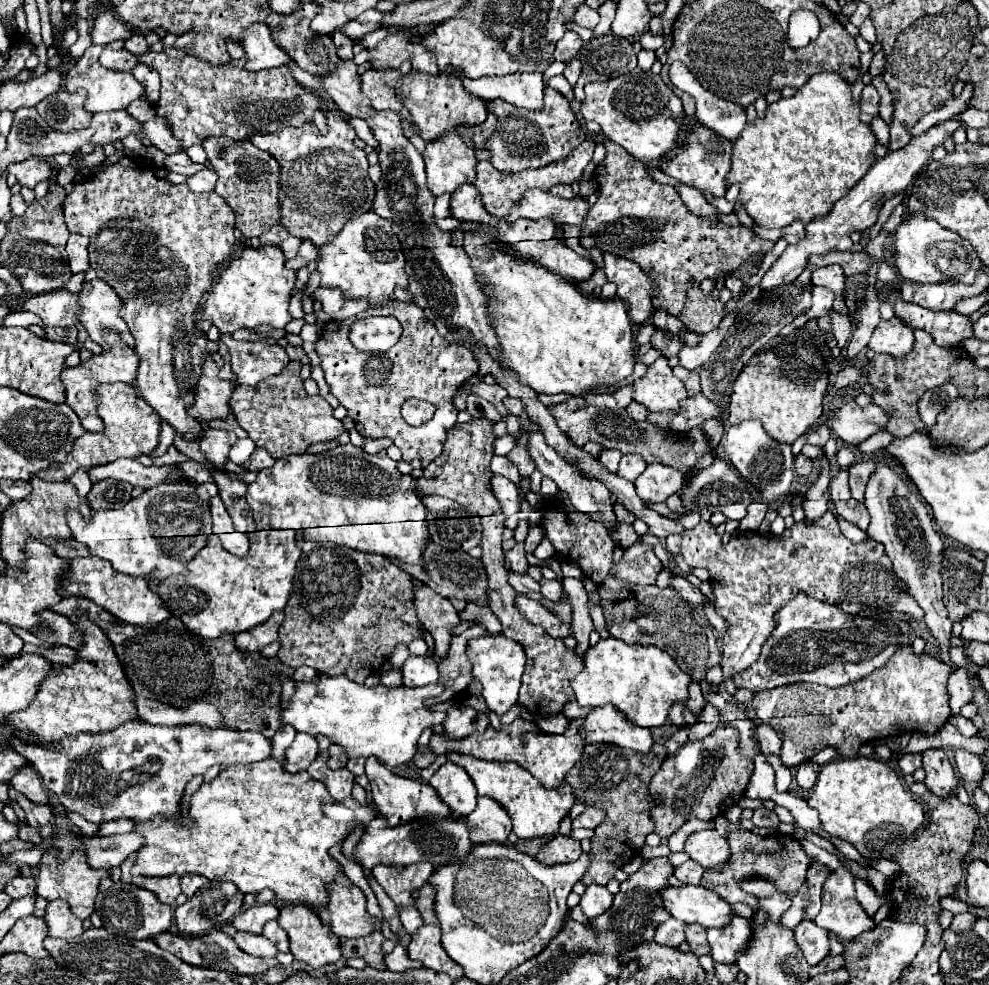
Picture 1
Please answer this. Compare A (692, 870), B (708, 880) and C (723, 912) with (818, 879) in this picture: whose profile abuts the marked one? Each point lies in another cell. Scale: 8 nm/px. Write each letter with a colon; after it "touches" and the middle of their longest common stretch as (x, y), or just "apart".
A: apart
B: touches (805, 874)
C: apart

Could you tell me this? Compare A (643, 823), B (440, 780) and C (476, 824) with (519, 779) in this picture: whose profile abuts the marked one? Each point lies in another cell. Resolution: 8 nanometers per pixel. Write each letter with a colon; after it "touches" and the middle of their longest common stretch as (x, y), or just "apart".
A: touches (571, 790)
B: touches (467, 774)
C: touches (502, 806)

